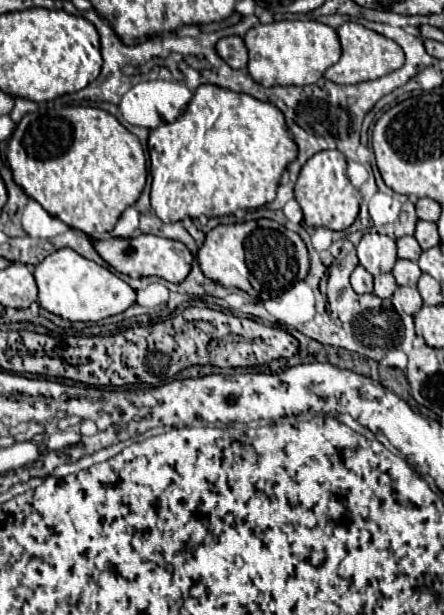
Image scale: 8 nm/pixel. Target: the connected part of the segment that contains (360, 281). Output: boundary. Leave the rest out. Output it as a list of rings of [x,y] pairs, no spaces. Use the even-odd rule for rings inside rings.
[[[358,265],[354,271],[352,271],[352,277],[350,277],[350,283],[352,283],[352,289],[356,293],[372,293],[372,275],[362,267]]]

